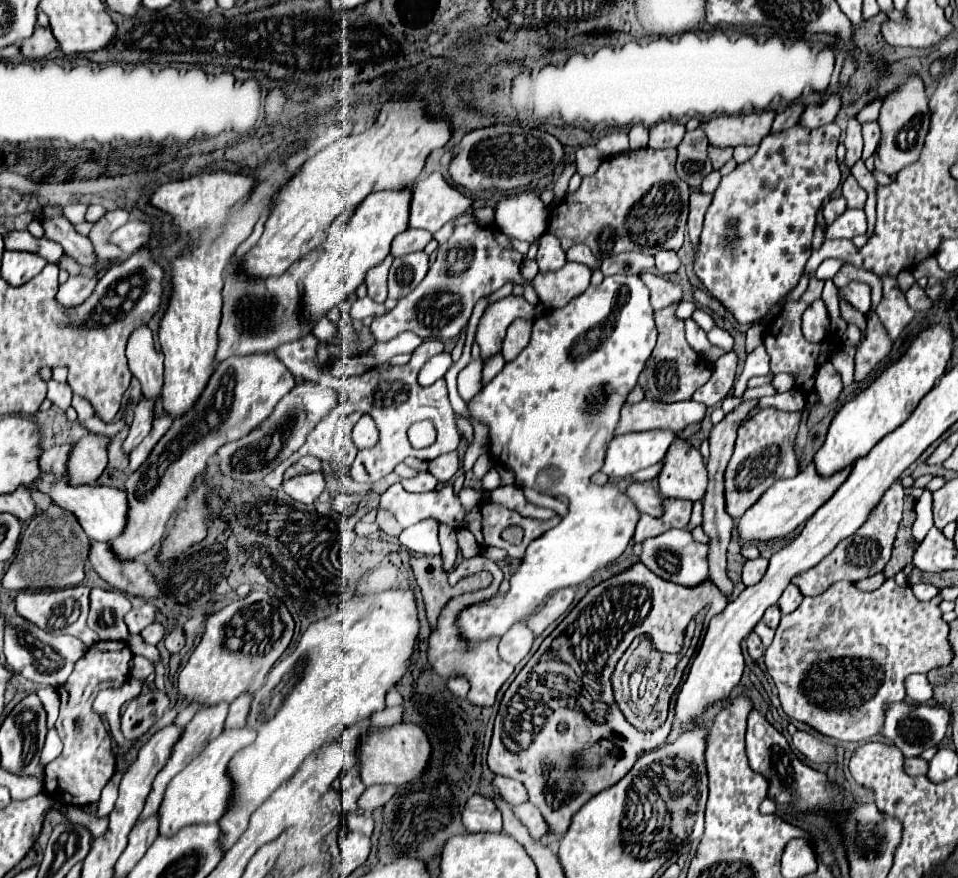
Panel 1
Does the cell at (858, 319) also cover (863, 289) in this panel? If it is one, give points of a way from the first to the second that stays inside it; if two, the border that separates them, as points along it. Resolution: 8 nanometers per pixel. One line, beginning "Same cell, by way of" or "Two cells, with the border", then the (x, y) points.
Two cells, with the border (841, 293), (844, 294), (847, 301), (857, 311), (866, 314)

